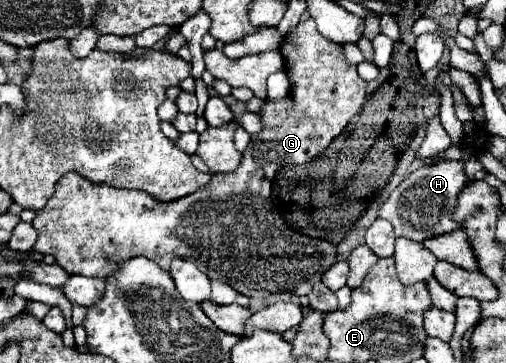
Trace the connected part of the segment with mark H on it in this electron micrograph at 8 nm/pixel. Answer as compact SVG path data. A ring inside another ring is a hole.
M462 150L460 160L434 160L430 158L420 168L416 168L400 186L390 194L388 202L380 208L380 218L392 222L396 236L404 236L412 242L426 242L434 236L442 236L462 228L452 216L456 212L460 192L472 182L464 170L464 164L474 156L472 150Z

